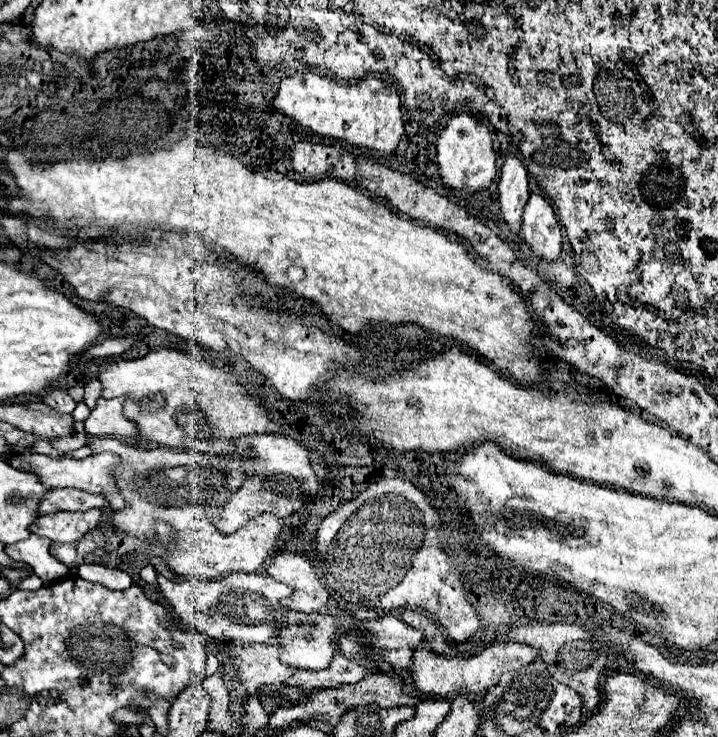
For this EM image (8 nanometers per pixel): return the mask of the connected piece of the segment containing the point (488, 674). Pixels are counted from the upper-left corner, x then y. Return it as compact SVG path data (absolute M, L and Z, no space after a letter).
M499 643L493 645L473 657L443 657L443 655L435 655L433 651L429 651L427 647L417 647L413 653L413 663L411 663L411 673L413 673L413 687L421 693L421 695L431 695L437 699L449 699L453 695L459 693L479 693L479 691L487 691L489 687L497 685L497 681L501 679L503 673L511 673L517 671L525 665L529 665L529 661L535 661L537 651L529 649L529 645L519 645L519 643Z

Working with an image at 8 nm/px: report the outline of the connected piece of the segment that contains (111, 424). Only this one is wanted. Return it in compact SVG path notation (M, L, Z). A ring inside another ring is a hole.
M101 397L97 401L97 407L85 419L85 433L89 437L125 439L125 437L135 437L135 425L131 425L123 417L121 401L107 401Z

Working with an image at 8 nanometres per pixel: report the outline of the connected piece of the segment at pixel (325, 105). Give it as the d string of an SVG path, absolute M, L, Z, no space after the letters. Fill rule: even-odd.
M297 73L281 81L279 91L273 97L273 107L313 133L369 147L385 155L391 155L403 137L401 101L397 89L375 77L339 81L315 73Z

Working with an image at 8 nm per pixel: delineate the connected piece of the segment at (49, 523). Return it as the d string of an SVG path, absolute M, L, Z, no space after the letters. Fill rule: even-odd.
M91 509L85 513L49 513L49 515L39 515L31 525L29 531L47 537L57 543L73 543L93 531L101 519L99 509Z

